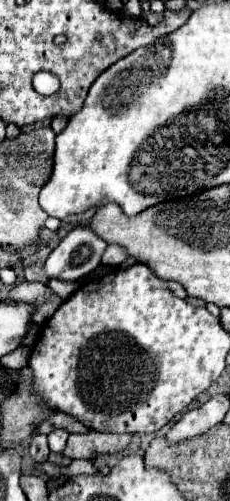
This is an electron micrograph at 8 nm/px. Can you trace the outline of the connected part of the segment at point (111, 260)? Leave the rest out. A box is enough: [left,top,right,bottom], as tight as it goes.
[102,245,128,267]

